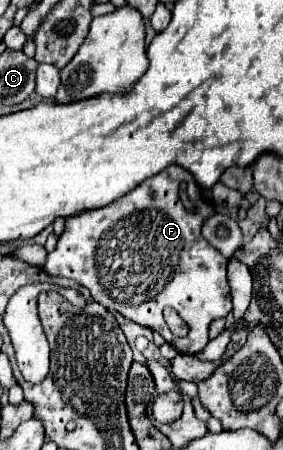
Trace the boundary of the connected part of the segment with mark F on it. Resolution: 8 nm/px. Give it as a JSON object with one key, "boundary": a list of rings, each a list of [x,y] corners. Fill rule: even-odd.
{"boundary":[[[171,165],[159,175],[137,185],[133,191],[129,191],[121,199],[101,209],[83,211],[81,215],[67,219],[65,231],[61,233],[55,251],[47,255],[43,269],[49,275],[77,281],[79,285],[87,287],[93,299],[101,303],[103,307],[115,309],[123,317],[161,333],[163,339],[169,345],[173,345],[181,355],[197,355],[209,343],[207,331],[209,331],[211,321],[221,319],[231,311],[231,293],[229,293],[229,283],[227,283],[229,261],[215,247],[211,247],[205,239],[201,239],[201,223],[205,217],[213,213],[215,213],[215,207],[203,201],[199,185],[195,183],[193,175],[189,175],[189,171],[185,171],[183,167]],[[181,183],[187,185],[185,195],[193,203],[193,209],[187,209],[179,197]],[[165,307],[173,307],[179,313],[179,317],[189,325],[189,335],[185,339],[179,339],[169,331],[163,319]]]}

